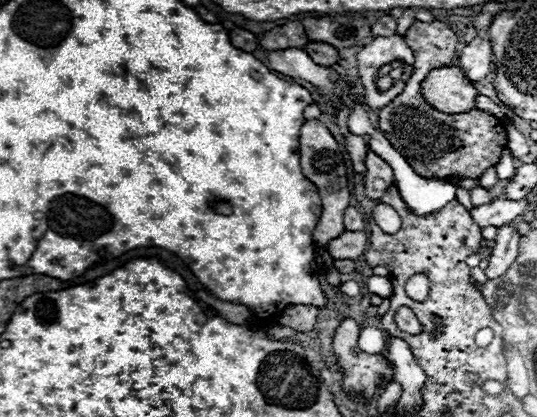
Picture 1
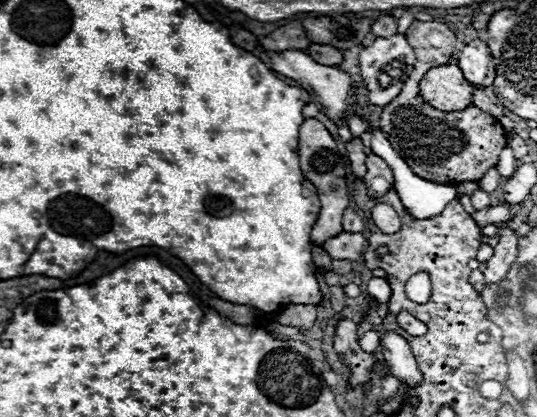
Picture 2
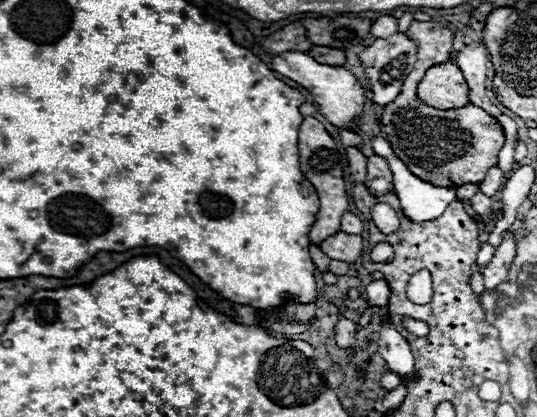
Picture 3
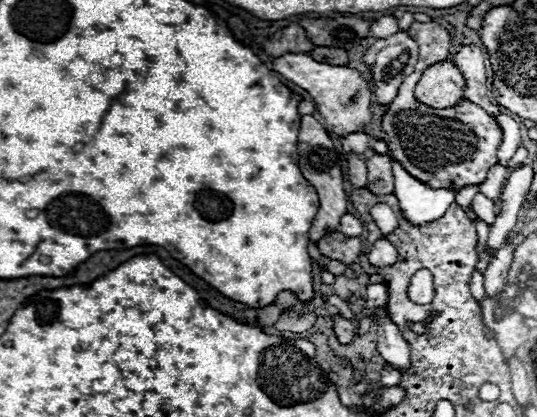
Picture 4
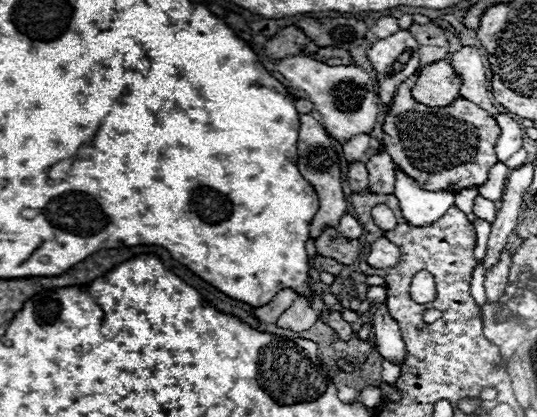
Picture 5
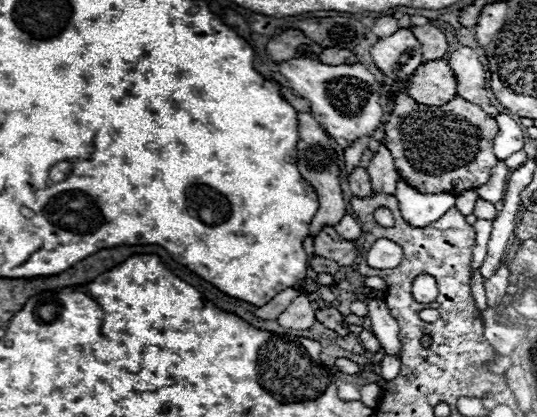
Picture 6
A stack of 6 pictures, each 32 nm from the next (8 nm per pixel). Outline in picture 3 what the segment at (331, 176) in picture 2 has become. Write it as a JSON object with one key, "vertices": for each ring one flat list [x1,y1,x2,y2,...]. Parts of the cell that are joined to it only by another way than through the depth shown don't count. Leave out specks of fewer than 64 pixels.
{"vertices":[[306,116,300,124,300,136,298,136,298,152,300,152,300,170,306,180,310,180,320,196,320,212,318,218,310,230,310,242,320,244,330,234,340,232,340,220,342,214,348,210,348,194,344,184,344,168,342,168,342,156,338,152,336,142,326,132,326,128,312,116]]}

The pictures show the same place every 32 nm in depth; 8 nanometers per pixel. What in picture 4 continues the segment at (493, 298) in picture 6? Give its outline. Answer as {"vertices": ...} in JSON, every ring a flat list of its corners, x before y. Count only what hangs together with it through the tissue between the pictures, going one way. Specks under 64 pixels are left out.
{"vertices":[[506,238,506,242,502,244,502,248,496,252,494,260,484,270,486,294,496,296,500,292,500,288,508,282,508,270,510,270,512,258,514,258,514,244,512,244,510,238]]}

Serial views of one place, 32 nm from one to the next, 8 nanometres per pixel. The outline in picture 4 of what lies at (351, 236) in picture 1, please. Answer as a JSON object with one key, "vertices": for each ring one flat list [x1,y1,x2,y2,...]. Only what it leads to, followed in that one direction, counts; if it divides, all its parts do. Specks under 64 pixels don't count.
{"vertices":[[342,232,326,234,326,238,322,238,316,246,324,256,328,256,332,260,340,260,344,264,356,262,358,256,362,254,360,238,358,236,344,236]]}

